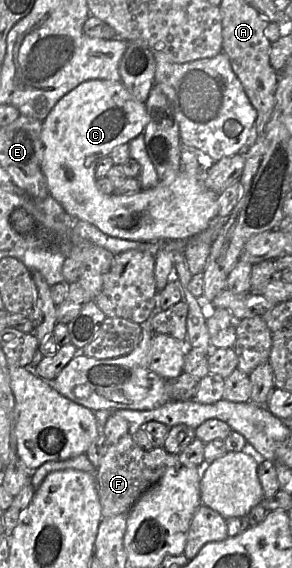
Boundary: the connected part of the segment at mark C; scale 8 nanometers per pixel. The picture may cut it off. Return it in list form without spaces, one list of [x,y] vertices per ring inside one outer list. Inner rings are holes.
[[[92,79],[77,85],[58,100],[42,121],[41,170],[46,179],[48,194],[68,215],[86,221],[112,237],[140,242],[187,240],[207,229],[218,213],[219,194],[205,187],[202,175],[179,172],[170,183],[161,180],[154,187],[141,189],[132,195],[104,194],[96,186],[95,170],[99,161],[108,156],[115,147],[126,144],[141,134],[147,122],[145,103],[136,100],[121,81]],[[67,169],[73,173],[72,179],[67,179],[65,174]]]

